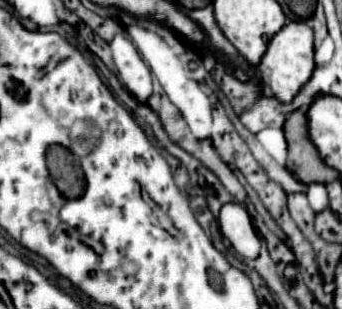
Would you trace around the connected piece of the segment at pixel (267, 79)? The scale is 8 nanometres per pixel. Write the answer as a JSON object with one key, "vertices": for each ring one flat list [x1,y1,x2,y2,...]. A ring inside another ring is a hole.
{"vertices":[[290,22,286,24,268,44,268,50,258,64,262,84,270,88,270,92,284,104,290,104,300,88,310,80,314,72,314,34,304,22]]}

